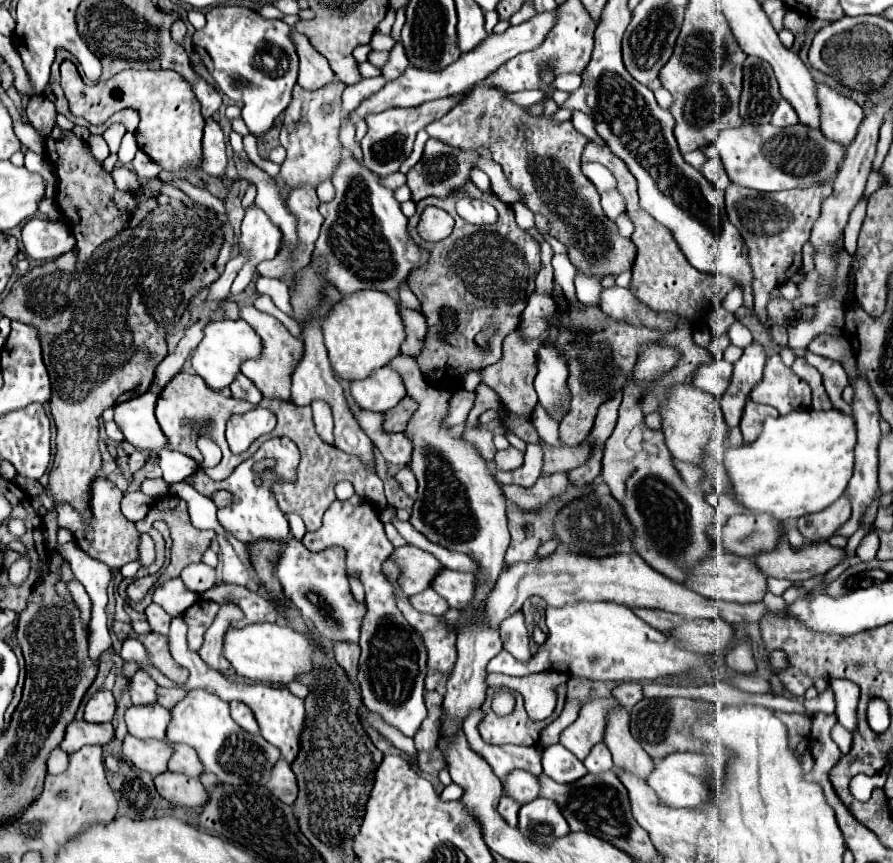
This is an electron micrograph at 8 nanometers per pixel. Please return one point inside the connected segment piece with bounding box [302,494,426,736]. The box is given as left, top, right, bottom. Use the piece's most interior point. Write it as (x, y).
(393, 664)

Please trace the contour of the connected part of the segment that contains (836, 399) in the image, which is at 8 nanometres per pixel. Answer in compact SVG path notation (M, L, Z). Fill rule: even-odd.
M806 352L804 354L806 362L812 364L820 374L822 374L822 382L824 382L824 388L834 404L834 408L838 410L844 410L844 412L852 412L852 406L846 404L842 400L842 390L848 386L848 376L844 372L844 368L836 362L836 360L830 360L830 358L824 358L824 356L818 356L818 354L812 354L812 352Z

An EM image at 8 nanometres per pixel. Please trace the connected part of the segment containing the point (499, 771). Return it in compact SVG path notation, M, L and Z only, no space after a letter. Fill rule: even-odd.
M480 708L472 710L468 714L468 718L464 720L462 728L464 734L470 742L470 746L492 766L494 774L498 778L506 778L512 770L526 770L530 774L542 774L542 766L540 766L540 756L542 756L542 748L540 746L519 746L519 745L504 745L488 746L478 730L476 730L476 716L480 716Z

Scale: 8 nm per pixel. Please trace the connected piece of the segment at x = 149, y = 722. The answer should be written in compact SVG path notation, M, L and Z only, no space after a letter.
M160 704L148 706L130 706L124 714L128 734L136 738L156 738L164 740L166 726L170 722L170 710L164 710Z

